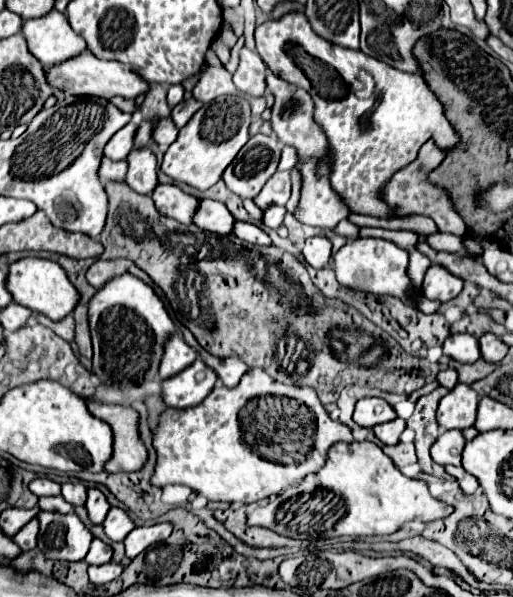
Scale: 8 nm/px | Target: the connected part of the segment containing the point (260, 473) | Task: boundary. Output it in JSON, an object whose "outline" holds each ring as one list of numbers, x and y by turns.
{"outline":[[249,368,235,388,215,386,211,394,197,406,177,410,167,408,157,428,153,430,153,446,157,450,157,466,151,476,153,486,183,484,193,492,219,502,257,502,271,494,291,492,305,474,319,470,325,464,327,450,335,442,353,442,351,430,329,418,311,386,291,386,275,382,263,368]]}

